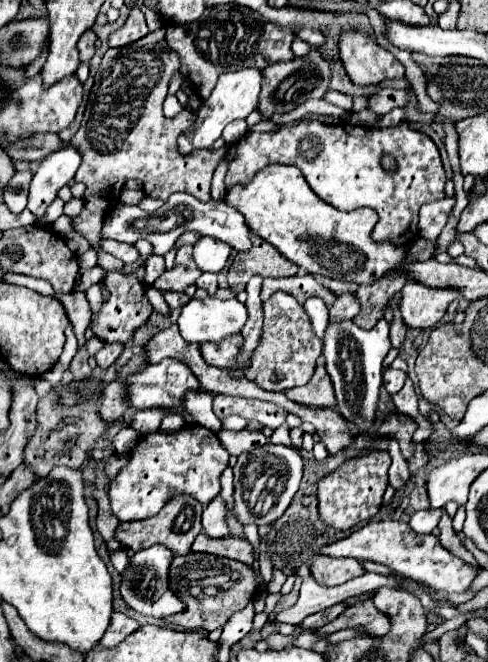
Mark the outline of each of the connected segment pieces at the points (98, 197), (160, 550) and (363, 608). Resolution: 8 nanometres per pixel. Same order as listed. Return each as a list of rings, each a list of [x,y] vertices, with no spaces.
[[[165,28],[149,32],[135,44],[109,48],[103,56],[81,128],[71,140],[83,158],[75,174],[75,182],[83,182],[87,186],[87,192],[83,194],[85,208],[73,220],[73,226],[97,252],[101,250],[99,242],[103,240],[103,214],[115,204],[123,184],[131,178],[143,180],[145,194],[153,200],[165,202],[171,192],[179,190],[189,190],[199,200],[211,200],[211,176],[229,146],[225,144],[217,150],[195,150],[189,156],[183,156],[177,150],[177,138],[193,126],[196,116],[189,109],[184,109],[175,118],[165,118],[161,104],[157,104],[157,90],[167,90],[179,68],[179,54],[167,48]]]
[[[163,544],[149,546],[133,556],[133,560],[129,562],[127,570],[123,572],[123,580],[121,580],[121,596],[133,610],[137,610],[145,616],[163,618],[163,616],[181,612],[185,608],[185,604],[181,604],[181,600],[169,590],[169,584],[167,584],[171,560],[173,560],[173,552]]]
[[[367,598],[367,600],[361,600],[361,602],[353,604],[353,606],[349,606],[333,622],[325,624],[323,628],[319,628],[317,634],[325,636],[325,634],[337,632],[341,628],[357,628],[357,626],[365,626],[365,630],[371,636],[383,636],[385,632],[391,630],[391,622],[389,622],[387,614],[383,614],[381,610],[377,610],[375,604],[373,604],[373,600]]]

